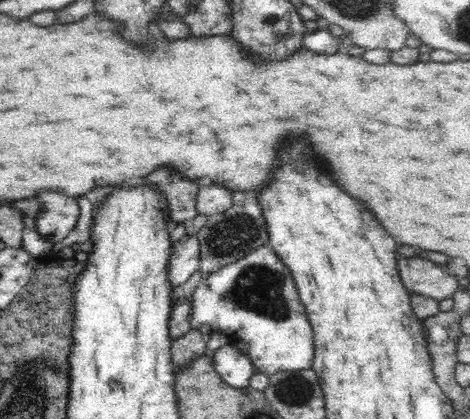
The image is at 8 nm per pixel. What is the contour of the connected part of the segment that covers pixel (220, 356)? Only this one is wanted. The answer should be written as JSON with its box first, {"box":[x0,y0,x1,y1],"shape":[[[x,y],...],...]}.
{"box":[212,345,254,389],"shape":[[[225,345],[212,354],[214,366],[221,379],[231,387],[245,389],[254,373],[254,366],[248,355],[244,355],[235,345]]]}

